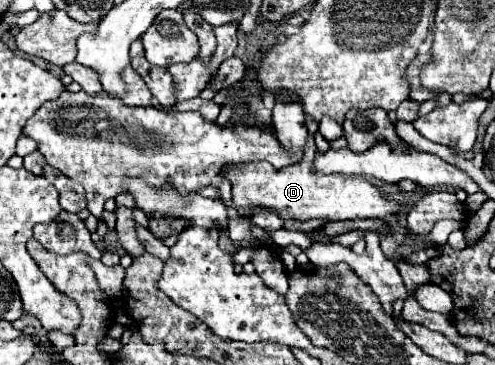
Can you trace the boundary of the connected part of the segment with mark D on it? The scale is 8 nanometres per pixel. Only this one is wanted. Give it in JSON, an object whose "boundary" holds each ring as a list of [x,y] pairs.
{"boundary":[[[306,147],[304,161],[284,167],[282,171],[274,171],[270,163],[238,163],[232,167],[224,167],[220,175],[232,183],[232,201],[242,219],[248,221],[248,207],[268,207],[268,211],[276,211],[284,219],[328,219],[328,221],[344,221],[344,219],[382,219],[400,209],[398,203],[390,201],[384,193],[378,191],[372,183],[360,177],[348,175],[316,175],[312,171],[316,147]]]}

